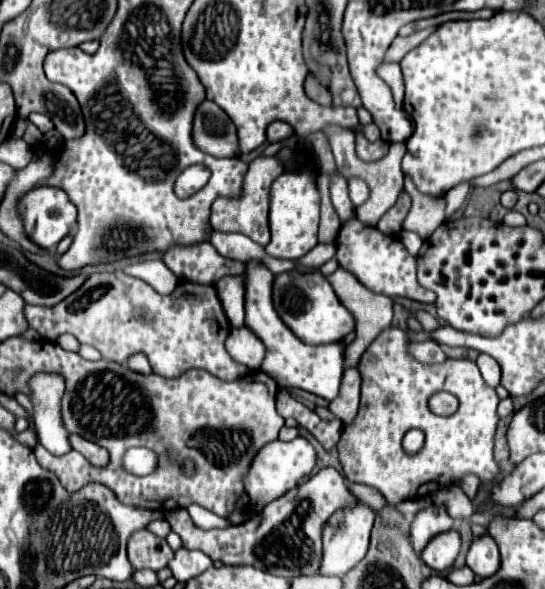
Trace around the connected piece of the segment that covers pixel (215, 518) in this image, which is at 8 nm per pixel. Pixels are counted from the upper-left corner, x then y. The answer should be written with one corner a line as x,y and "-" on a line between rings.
189,505
189,507
187,507
187,511
189,511
189,515
191,515
193,523
195,523
197,527
201,527
201,529
229,527
229,523
227,523
223,517
219,517
219,515
215,515
215,513
211,513
211,511
207,511
207,509
203,509
201,505

